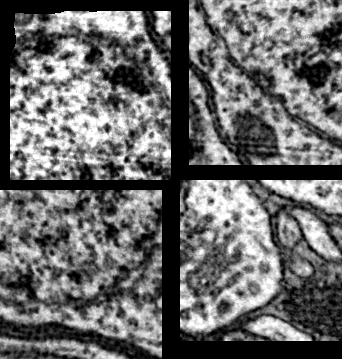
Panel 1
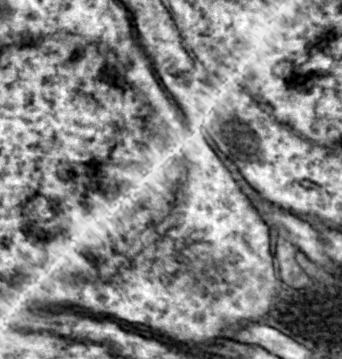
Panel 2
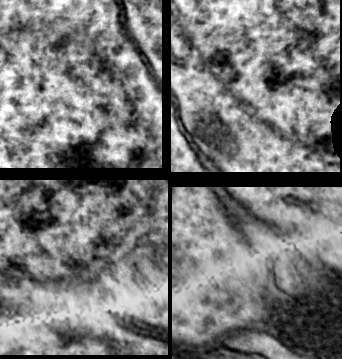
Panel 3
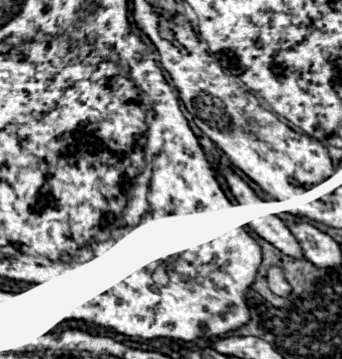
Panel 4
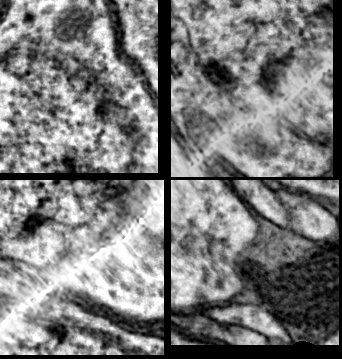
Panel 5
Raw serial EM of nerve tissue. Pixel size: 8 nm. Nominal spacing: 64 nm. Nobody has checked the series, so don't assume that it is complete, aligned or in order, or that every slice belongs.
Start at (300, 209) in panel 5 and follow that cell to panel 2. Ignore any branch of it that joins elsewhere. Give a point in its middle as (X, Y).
(341, 250)

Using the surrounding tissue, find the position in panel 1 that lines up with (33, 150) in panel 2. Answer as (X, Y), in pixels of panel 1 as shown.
(50, 153)

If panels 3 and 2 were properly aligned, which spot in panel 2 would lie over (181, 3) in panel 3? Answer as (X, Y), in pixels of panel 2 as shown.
(186, 16)

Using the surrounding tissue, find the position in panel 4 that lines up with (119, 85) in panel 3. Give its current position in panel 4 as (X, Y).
(126, 69)

